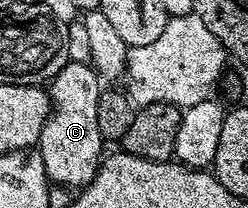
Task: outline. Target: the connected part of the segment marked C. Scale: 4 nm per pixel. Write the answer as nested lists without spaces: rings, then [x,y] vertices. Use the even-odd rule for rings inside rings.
[[[70,61],[51,79],[50,114],[38,144],[49,184],[82,189],[100,168],[106,147],[106,140],[98,129],[98,97],[101,90],[101,76],[87,62]]]

